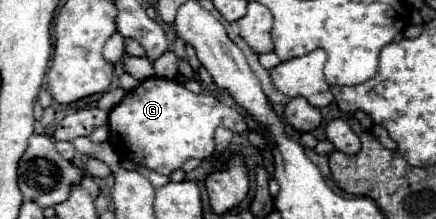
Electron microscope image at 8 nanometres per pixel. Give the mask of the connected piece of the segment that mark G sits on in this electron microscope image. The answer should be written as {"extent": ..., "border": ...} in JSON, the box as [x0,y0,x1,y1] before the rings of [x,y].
{"extent":[109,76,247,174],"border":[[[153,76],[145,82],[141,82],[135,90],[127,92],[125,98],[121,100],[121,104],[111,110],[111,114],[109,114],[109,130],[111,130],[109,142],[121,160],[133,160],[141,166],[149,166],[151,170],[155,170],[159,174],[171,174],[173,170],[181,168],[181,164],[187,158],[203,160],[203,158],[211,156],[211,152],[215,150],[215,146],[213,146],[215,132],[213,130],[217,126],[225,126],[233,132],[247,132],[247,124],[245,124],[241,112],[237,112],[235,108],[221,104],[211,94],[193,94],[181,82]]]}

